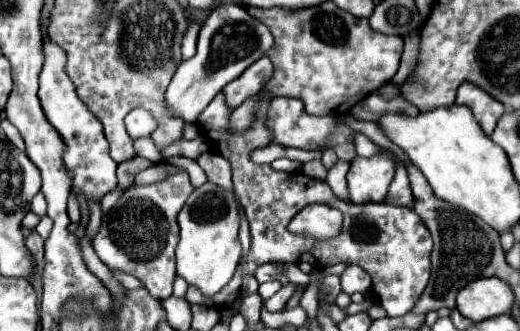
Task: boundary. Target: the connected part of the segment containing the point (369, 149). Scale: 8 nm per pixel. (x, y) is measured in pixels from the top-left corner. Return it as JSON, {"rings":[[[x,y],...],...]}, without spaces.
{"rings":[[[359,132],[355,133],[354,143],[357,154],[362,157],[368,158],[376,153],[388,153],[388,150],[376,145],[368,137]]]}

